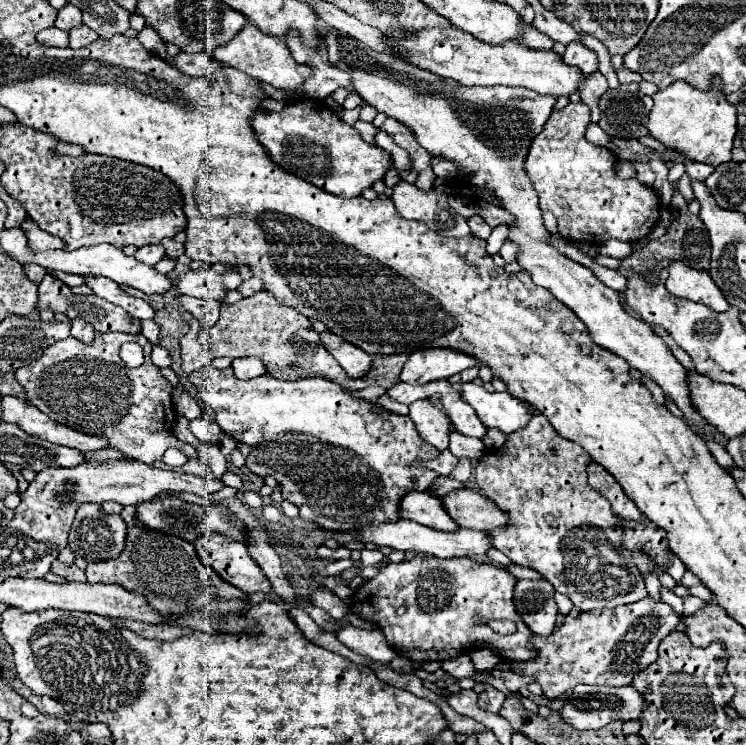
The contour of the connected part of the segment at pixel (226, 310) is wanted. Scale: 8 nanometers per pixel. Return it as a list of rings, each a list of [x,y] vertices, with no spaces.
[[[260,291],[234,305],[222,303],[220,319],[208,331],[208,347],[214,357],[260,357],[268,373],[276,379],[296,381],[304,377],[324,377],[336,381],[338,385],[350,391],[358,391],[372,384],[386,390],[395,386],[400,382],[401,370],[409,358],[406,353],[379,355],[372,362],[373,368],[364,379],[352,381],[334,361],[334,357],[330,357],[330,353],[322,347],[318,333],[312,329],[310,319],[300,315],[292,307],[280,305],[270,291]]]

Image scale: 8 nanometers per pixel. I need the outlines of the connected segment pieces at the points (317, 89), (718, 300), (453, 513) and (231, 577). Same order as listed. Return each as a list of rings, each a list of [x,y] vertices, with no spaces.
[[[288,37],[286,45],[292,51],[296,61],[308,65],[314,71],[312,77],[308,77],[300,85],[300,93],[302,95],[306,95],[310,99],[326,99],[328,95],[332,95],[340,87],[344,87],[348,93],[354,91],[350,75],[344,73],[342,69],[334,67],[326,59],[324,53],[312,53],[310,49],[304,49],[304,45],[300,45],[300,41],[292,41],[292,37]]]
[[[672,261],[668,265],[668,281],[664,285],[672,295],[702,303],[716,313],[730,307],[708,273],[700,273],[680,261]]]
[[[468,487],[444,495],[442,505],[446,513],[464,529],[488,533],[508,523],[508,517],[504,517],[504,513],[500,513],[500,509],[496,509],[492,501],[488,501],[478,491]]]
[[[204,533],[202,537],[198,537],[196,541],[196,553],[200,557],[200,561],[210,567],[214,573],[218,573],[224,581],[228,581],[230,585],[238,587],[240,591],[244,593],[266,593],[270,595],[272,593],[272,583],[268,581],[268,577],[264,575],[264,571],[258,567],[258,563],[248,555],[248,549],[244,543],[240,541],[232,541],[232,539],[226,539],[224,535],[220,533]]]

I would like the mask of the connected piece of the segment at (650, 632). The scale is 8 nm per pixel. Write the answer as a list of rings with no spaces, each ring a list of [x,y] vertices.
[[[652,597],[614,609],[588,611],[576,619],[566,617],[564,625],[548,637],[534,635],[532,645],[536,647],[538,657],[526,663],[512,661],[512,665],[522,675],[534,675],[548,699],[556,699],[580,683],[626,687],[640,669],[646,669],[656,661],[660,641],[676,631],[678,623],[680,617],[676,611],[664,601],[656,601]]]

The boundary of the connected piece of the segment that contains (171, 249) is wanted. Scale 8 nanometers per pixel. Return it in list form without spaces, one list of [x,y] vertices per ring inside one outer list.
[[[164,239],[162,247],[166,249],[166,257],[170,257],[170,259],[178,259],[184,253],[184,245],[174,239]]]

